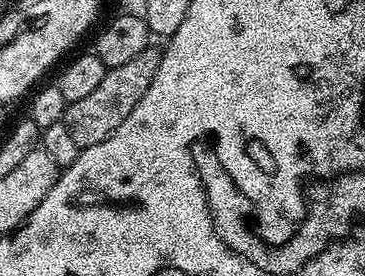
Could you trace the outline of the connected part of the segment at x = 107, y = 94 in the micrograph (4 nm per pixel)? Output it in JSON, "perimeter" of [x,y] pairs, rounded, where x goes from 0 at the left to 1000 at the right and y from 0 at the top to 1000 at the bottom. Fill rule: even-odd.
{"perimeter":[[[414,159],[392,188],[381,188],[381,203],[348,217],[348,232],[296,243],[277,301],[241,348],[227,348],[227,362],[186,373],[173,438],[184,449],[205,522],[227,536],[258,529],[312,486],[326,449],[337,449],[337,435],[359,420],[370,377],[392,362],[414,290],[425,290],[425,261],[436,261],[438,214],[441,181]]]}

